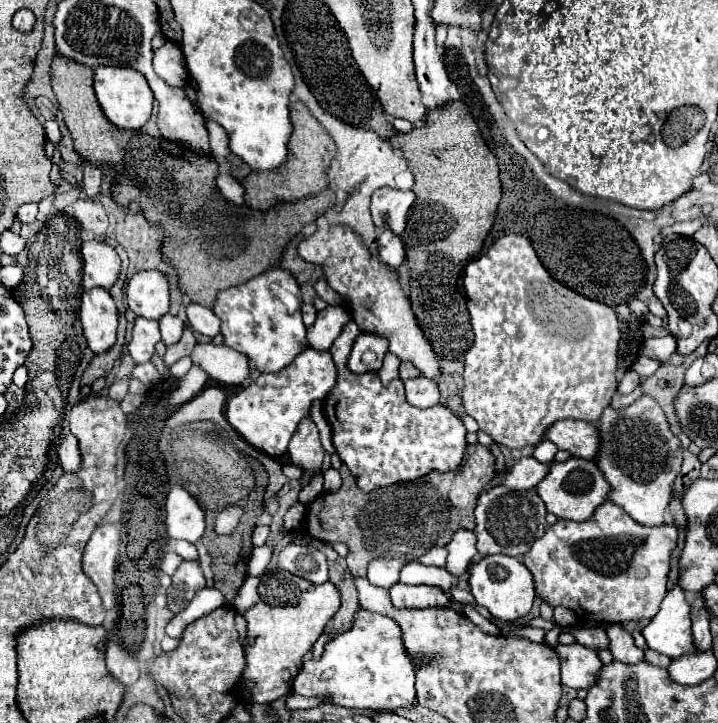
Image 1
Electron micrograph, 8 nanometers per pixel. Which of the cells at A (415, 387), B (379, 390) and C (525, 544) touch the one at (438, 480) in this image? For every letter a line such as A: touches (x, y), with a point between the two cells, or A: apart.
A: apart
B: touches (401, 481)
C: touches (474, 511)

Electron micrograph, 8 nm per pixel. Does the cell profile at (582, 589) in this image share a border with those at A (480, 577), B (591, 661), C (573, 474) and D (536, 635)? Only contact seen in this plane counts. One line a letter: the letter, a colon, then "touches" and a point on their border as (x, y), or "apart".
A: touches (532, 576)
B: apart
C: touches (583, 520)
D: apart

